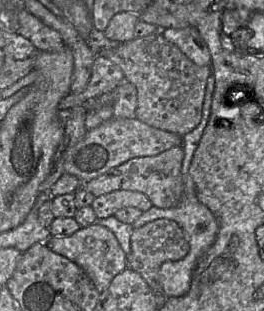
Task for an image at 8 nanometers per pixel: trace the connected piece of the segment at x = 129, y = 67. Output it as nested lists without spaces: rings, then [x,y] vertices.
[[[160,31],[144,37],[120,43],[116,47],[104,48],[99,54],[115,63],[123,72],[124,79],[137,90],[135,118],[147,125],[184,136],[200,121],[207,79],[212,74],[210,65],[198,66],[175,44],[167,41]]]

